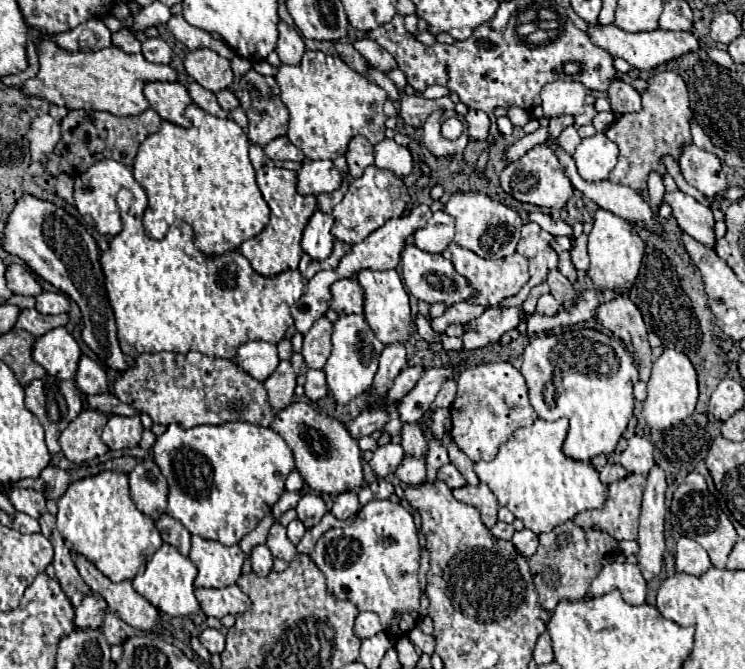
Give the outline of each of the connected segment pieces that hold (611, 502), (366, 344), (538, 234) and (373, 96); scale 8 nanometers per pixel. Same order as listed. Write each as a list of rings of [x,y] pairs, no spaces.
[[[630,474],[624,480],[610,484],[610,496],[602,510],[582,512],[574,522],[582,528],[596,526],[616,540],[636,540],[638,538],[638,518],[640,502],[646,486],[646,478]]]
[[[362,314],[340,316],[336,320],[334,332],[332,332],[332,354],[324,366],[324,372],[326,372],[326,384],[330,390],[330,396],[338,404],[350,402],[354,396],[366,392],[372,386],[372,378],[376,376],[378,358],[382,354],[382,348],[384,348],[384,344],[370,330],[370,326]]]
[[[534,222],[524,224],[522,238],[518,242],[518,252],[528,258],[530,282],[514,298],[506,298],[502,306],[520,306],[528,298],[530,288],[544,282],[548,270],[558,266],[558,254],[550,248],[550,240],[552,240],[552,234],[544,232],[538,224]]]
[[[306,50],[300,64],[280,66],[276,82],[282,92],[282,102],[290,112],[288,138],[304,152],[306,158],[336,160],[346,154],[348,142],[356,134],[366,136],[372,144],[384,140],[386,116],[382,112],[382,104],[388,98],[386,92],[368,82],[340,58],[318,50]]]

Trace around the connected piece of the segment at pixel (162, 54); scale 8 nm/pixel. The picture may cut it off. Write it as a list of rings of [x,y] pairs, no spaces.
[[[148,38],[142,42],[142,56],[148,62],[158,62],[158,64],[168,64],[172,58],[170,46],[162,38]]]

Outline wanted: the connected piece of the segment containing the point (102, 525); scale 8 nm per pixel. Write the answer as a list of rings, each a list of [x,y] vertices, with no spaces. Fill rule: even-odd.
[[[114,470],[76,480],[68,486],[66,494],[58,500],[58,530],[74,552],[86,556],[112,582],[134,580],[162,546],[154,520],[140,512],[130,498],[128,476]]]

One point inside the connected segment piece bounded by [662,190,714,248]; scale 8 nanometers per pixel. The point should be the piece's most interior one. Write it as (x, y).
(691, 215)

